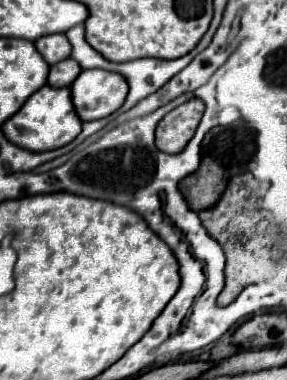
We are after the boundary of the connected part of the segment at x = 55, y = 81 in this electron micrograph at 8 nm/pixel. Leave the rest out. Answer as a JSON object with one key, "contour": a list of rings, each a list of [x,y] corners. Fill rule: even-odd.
{"contour":[[[73,59],[59,61],[59,65],[51,65],[47,85],[51,85],[51,87],[69,87],[71,81],[75,81],[75,77],[79,73],[81,73],[81,67],[77,65],[77,61],[73,61]]]}

